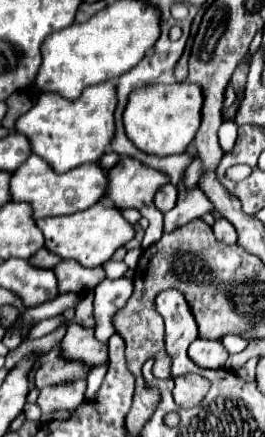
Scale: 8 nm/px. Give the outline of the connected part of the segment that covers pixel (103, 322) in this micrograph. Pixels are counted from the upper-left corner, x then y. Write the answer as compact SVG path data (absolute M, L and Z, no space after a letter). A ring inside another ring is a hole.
M104 279L96 289L94 289L94 337L102 343L108 343L108 339L114 335L114 325L112 319L114 315L124 307L124 303L130 299L134 291L132 279L118 279L110 281Z

